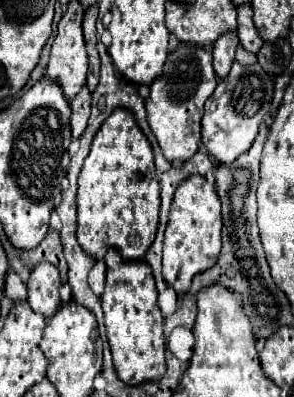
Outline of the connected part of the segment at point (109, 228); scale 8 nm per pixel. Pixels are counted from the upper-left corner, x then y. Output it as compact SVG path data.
M117 109L97 131L91 151L79 175L77 191L77 241L83 251L95 261L103 261L109 247L117 249L125 261L143 259L151 247L159 227L159 181L153 165L153 151L149 141L141 135L133 115L125 109Z

